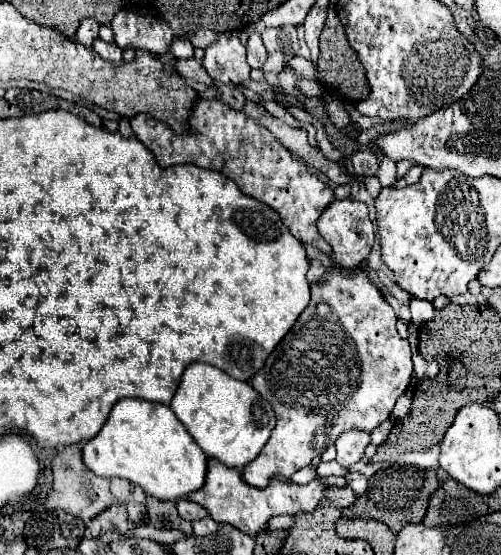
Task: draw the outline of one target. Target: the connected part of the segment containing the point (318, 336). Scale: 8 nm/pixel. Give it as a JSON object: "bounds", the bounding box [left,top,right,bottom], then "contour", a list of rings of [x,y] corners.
{"bounds":[242,269,412,487],"contour":[[[326,269],[318,283],[312,283],[312,299],[286,333],[280,345],[266,357],[264,365],[252,377],[252,387],[272,403],[276,411],[276,431],[268,447],[242,469],[242,477],[252,487],[266,487],[272,475],[290,479],[298,469],[308,467],[314,457],[320,457],[328,445],[344,431],[372,431],[386,421],[396,399],[412,381],[412,349],[396,331],[396,313],[388,305],[380,289],[370,281],[366,269],[334,271]]]}

